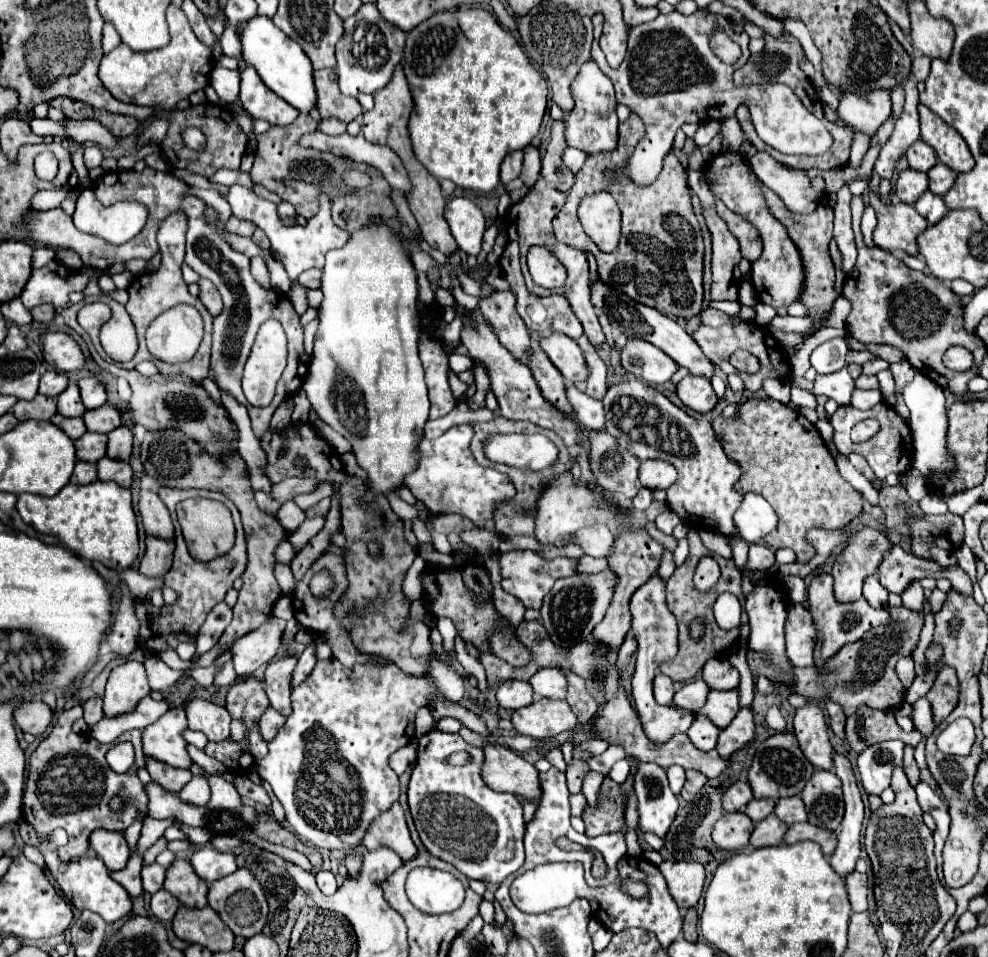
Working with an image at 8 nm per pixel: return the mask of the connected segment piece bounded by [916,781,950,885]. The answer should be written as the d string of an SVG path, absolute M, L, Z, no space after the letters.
M920 781L916 785L916 795L918 795L918 803L924 809L924 813L930 813L936 821L936 831L933 832L934 838L934 855L937 862L937 874L942 885L944 885L943 877L943 857L942 849L944 849L944 842L948 837L948 829L950 829L950 815L948 815L948 807L946 803L934 795L934 791L930 789L930 785L926 785L924 781Z

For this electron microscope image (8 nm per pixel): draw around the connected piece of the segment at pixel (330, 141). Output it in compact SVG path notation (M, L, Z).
M316 131L316 133L304 135L300 143L306 147L314 147L320 151L334 153L338 157L368 163L384 175L384 179L390 183L392 189L396 189L404 195L410 193L410 189L412 189L412 183L408 179L408 173L406 173L400 157L394 151L390 151L386 145L368 143L362 135L352 137L348 133L342 133L338 137L330 137L330 135Z

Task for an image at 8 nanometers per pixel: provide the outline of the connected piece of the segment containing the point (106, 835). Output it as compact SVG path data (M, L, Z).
M104 829L94 831L90 835L90 847L110 871L124 869L126 861L130 859L130 849L120 831L104 831Z

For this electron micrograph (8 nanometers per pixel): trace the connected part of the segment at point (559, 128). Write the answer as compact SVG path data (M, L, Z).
M554 121L550 145L542 157L542 177L560 191L568 191L570 185L574 185L574 173L562 161L562 153L568 147L564 139L564 127L564 121Z

